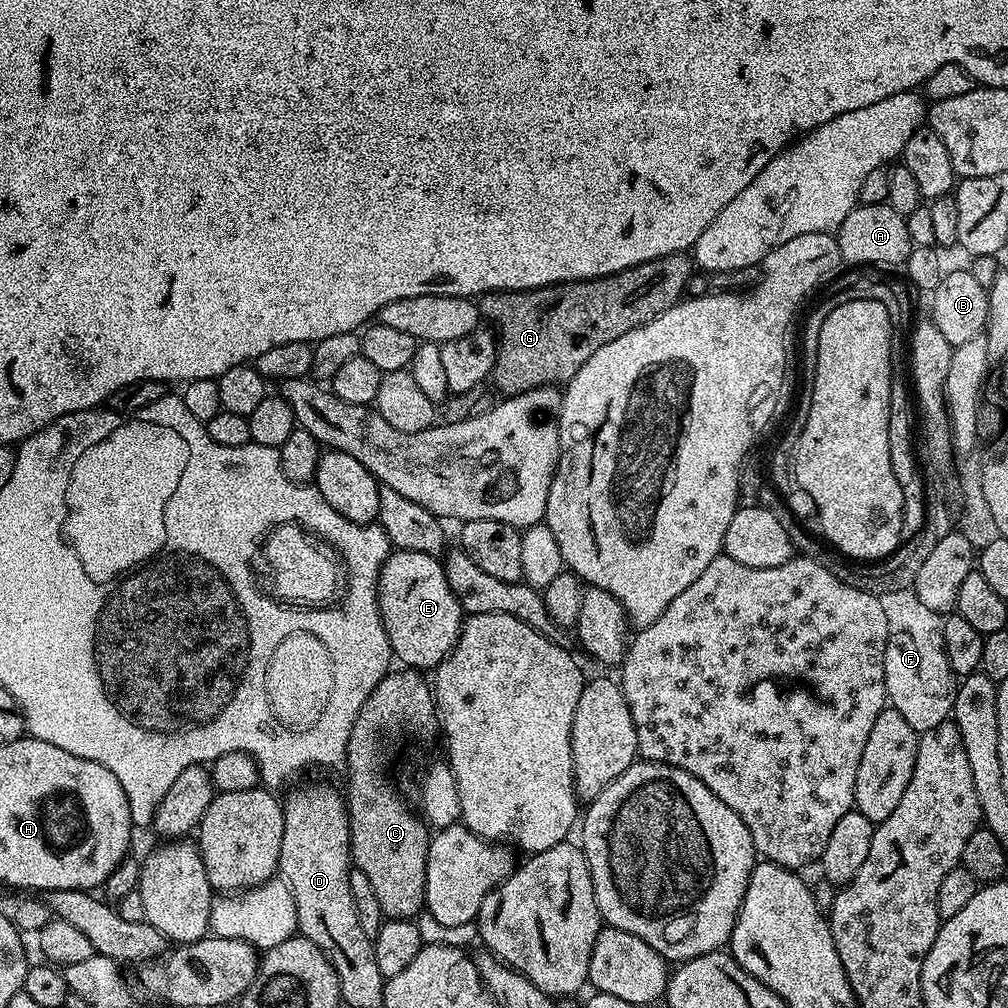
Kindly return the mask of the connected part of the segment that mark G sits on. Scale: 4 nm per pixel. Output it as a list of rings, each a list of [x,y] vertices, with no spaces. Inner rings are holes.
[[[675,252],[650,262],[642,262],[618,274],[599,276],[593,280],[570,280],[566,284],[529,288],[527,292],[484,293],[478,300],[481,317],[487,323],[489,320],[493,324],[491,327],[498,333],[496,367],[492,369],[490,377],[491,383],[496,383],[495,391],[507,398],[535,388],[567,385],[574,374],[582,370],[586,358],[590,358],[594,350],[606,346],[606,342],[614,342],[614,338],[622,338],[622,334],[658,318],[658,314],[679,304],[692,272],[693,261],[687,255]]]

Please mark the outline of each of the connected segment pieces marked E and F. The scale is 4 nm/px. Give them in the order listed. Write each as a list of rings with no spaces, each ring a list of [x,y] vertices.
[[[421,552],[388,555],[380,568],[380,577],[376,583],[376,601],[380,607],[380,621],[384,623],[393,657],[401,665],[409,669],[435,670],[454,650],[460,631],[464,628],[466,613],[454,590],[450,588],[444,565],[437,557]]]
[[[931,630],[918,635],[889,635],[884,645],[883,672],[887,701],[906,718],[906,722],[917,733],[933,729],[949,717],[953,702],[954,677],[949,670],[944,639],[939,631]]]

